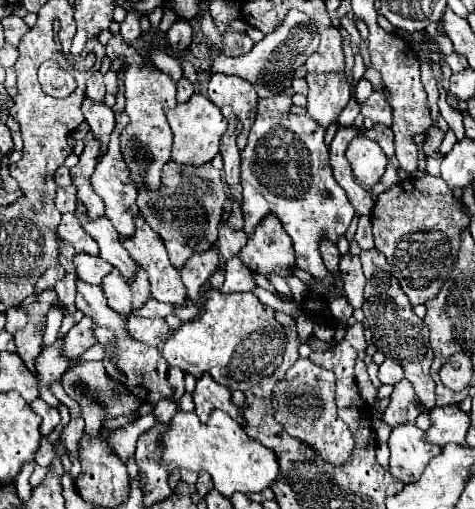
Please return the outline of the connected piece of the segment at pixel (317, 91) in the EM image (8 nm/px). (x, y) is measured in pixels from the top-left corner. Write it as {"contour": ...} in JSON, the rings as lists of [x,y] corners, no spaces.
{"contour":[[[307,73],[309,95],[307,115],[311,115],[323,129],[337,123],[339,113],[345,109],[351,89],[345,73]]]}

